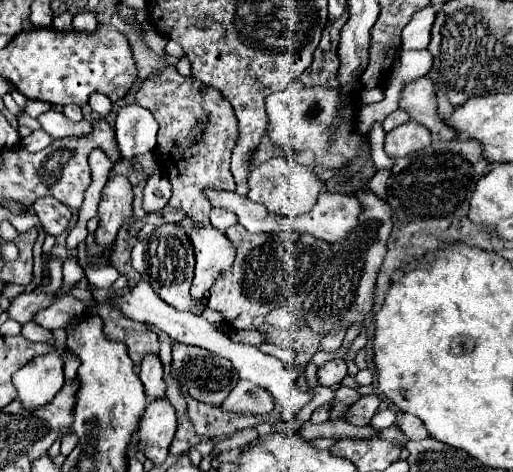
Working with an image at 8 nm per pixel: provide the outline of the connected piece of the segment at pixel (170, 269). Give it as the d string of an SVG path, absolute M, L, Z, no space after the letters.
M164 224L158 226L148 238L140 240L132 248L132 268L146 280L154 292L176 310L190 310L192 306L198 306L190 298L190 284L194 278L194 250L192 242L188 242L188 234L178 224Z

